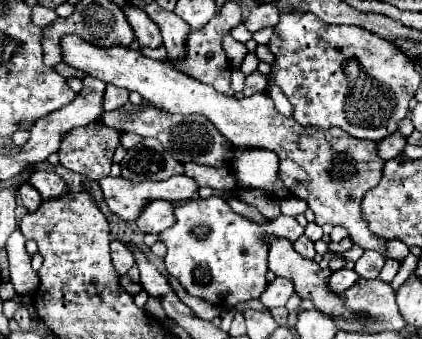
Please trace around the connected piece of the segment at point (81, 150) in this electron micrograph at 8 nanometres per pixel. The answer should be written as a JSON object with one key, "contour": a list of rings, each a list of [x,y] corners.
{"contour":[[[97,120],[95,124],[67,132],[57,154],[67,170],[79,172],[89,180],[101,180],[109,176],[117,146],[119,132]]]}

